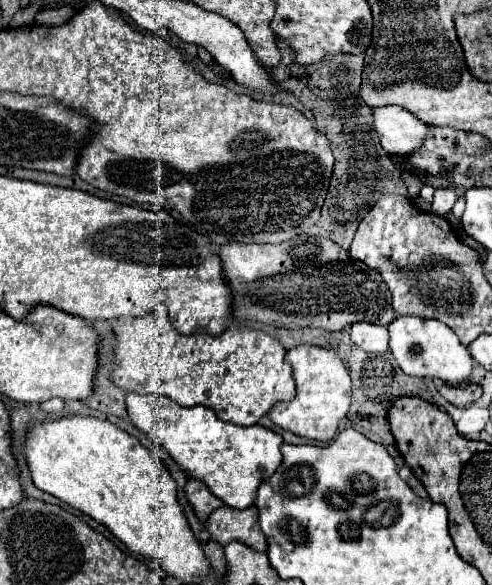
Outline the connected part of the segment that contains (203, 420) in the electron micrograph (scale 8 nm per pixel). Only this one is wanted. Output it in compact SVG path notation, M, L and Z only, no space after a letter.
M131 392L127 396L127 412L131 422L141 432L149 434L154 442L159 442L181 470L191 478L203 480L207 488L231 508L251 508L261 482L273 476L281 466L281 434L259 424L243 428L231 422L221 422L221 418L205 406L183 408L163 394L141 396Z

